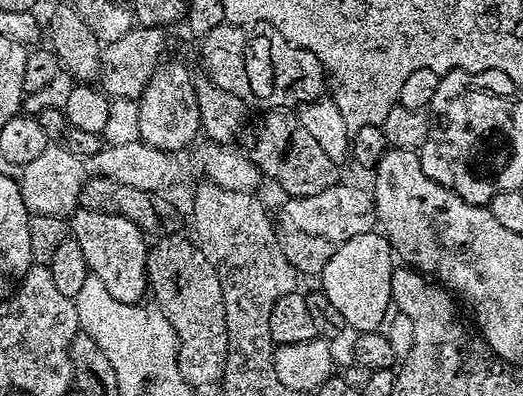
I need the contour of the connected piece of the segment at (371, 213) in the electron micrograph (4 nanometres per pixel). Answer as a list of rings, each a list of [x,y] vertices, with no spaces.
[[[334,182],[329,188],[313,194],[311,197],[286,199],[281,208],[281,220],[290,232],[302,232],[319,238],[327,238],[334,246],[359,234],[367,234],[378,227],[377,210],[373,206],[373,197],[368,191],[356,188],[353,184]]]

